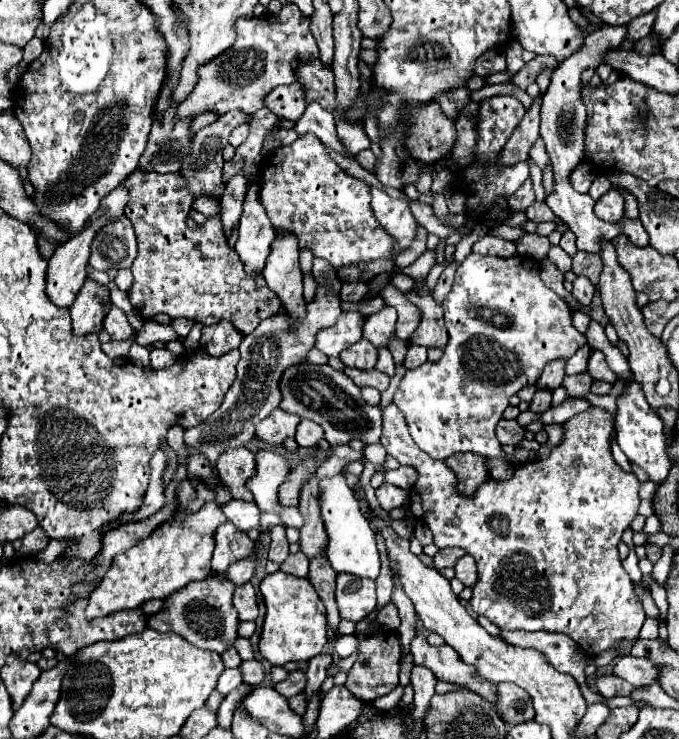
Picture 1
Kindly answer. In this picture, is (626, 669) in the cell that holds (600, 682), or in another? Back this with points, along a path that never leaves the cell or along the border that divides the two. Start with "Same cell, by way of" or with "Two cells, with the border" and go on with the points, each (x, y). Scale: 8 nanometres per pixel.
Two cells, with the border (613, 675), (621, 677), (621, 679), (625, 679), (626, 682), (631, 683), (631, 685), (633, 685), (633, 687), (636, 688)

